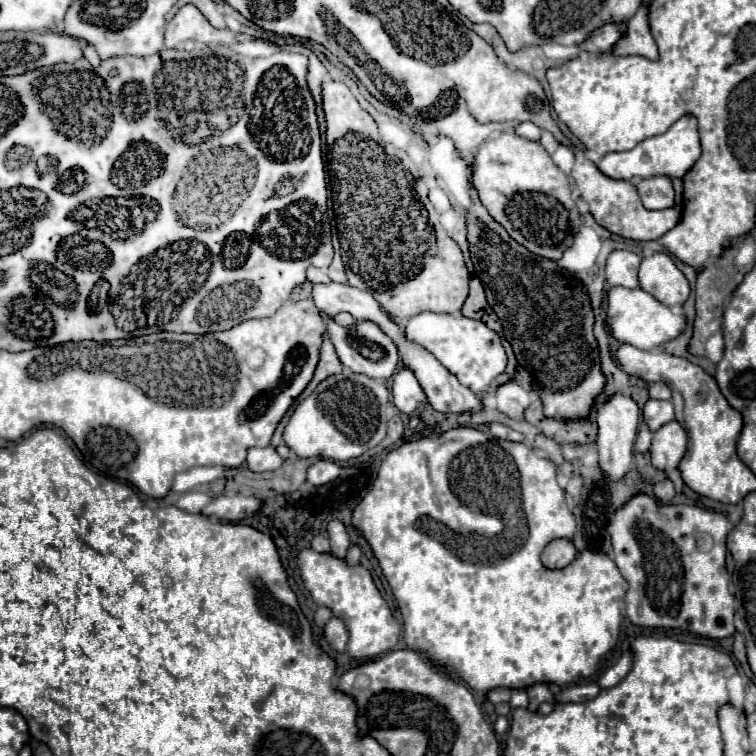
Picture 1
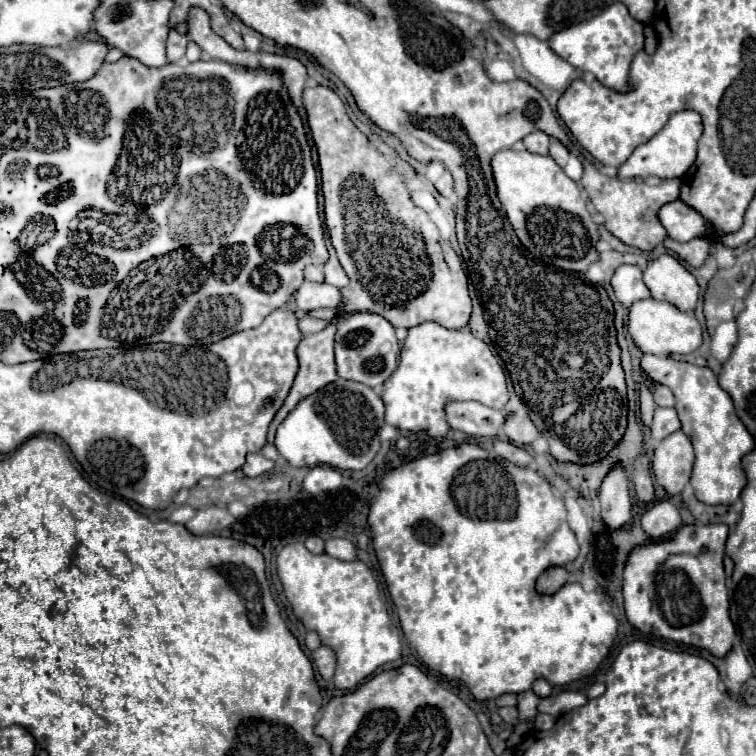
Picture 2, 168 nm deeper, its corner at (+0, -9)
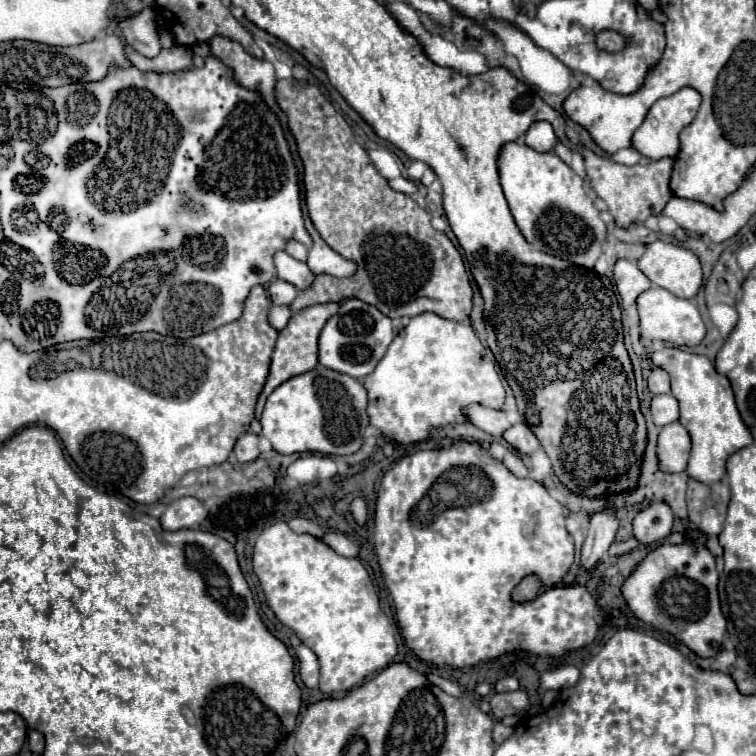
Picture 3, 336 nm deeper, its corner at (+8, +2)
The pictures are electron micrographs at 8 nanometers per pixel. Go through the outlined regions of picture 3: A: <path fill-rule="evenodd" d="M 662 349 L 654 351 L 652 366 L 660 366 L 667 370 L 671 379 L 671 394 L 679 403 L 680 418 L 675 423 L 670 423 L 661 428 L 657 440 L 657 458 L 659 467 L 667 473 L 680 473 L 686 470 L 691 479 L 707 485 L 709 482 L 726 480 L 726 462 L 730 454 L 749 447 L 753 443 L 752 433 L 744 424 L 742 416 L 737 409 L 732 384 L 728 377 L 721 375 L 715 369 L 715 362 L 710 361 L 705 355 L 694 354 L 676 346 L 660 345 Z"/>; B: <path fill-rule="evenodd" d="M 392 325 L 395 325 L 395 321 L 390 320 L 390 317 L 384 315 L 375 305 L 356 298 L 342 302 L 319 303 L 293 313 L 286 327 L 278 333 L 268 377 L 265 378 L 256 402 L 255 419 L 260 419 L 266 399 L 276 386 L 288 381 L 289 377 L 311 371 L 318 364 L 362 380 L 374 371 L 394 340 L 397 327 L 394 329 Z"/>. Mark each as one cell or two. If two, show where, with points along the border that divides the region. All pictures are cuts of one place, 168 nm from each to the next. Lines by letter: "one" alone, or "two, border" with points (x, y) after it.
A: two, border (678, 422), (685, 428), (690, 437), (686, 469)
B: two, border (339, 302), (338, 309), (323, 325), (317, 339), (317, 361), (319, 363)

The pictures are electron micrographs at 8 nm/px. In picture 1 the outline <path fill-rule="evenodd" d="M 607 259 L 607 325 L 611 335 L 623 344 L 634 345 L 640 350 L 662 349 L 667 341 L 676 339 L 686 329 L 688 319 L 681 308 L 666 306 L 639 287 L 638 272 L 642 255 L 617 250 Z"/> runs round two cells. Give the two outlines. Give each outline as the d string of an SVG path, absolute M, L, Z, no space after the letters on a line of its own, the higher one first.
M617 250L607 259L605 280L608 287L639 287L638 272L642 255L629 250Z
M612 287L607 290L607 325L611 335L623 344L634 345L640 350L662 349L667 341L676 339L686 329L688 319L681 308L660 303L640 287Z

